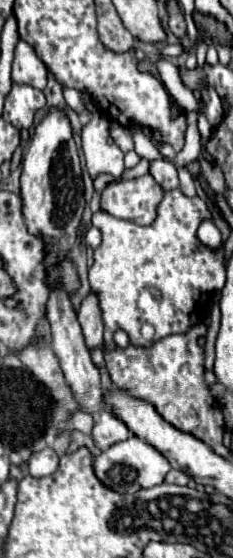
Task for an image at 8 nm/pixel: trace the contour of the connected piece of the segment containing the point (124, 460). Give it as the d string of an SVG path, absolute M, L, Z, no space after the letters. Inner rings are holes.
M129 437L113 447L109 447L107 451L101 451L95 459L93 459L93 469L97 479L113 489L115 493L127 495L127 493L137 493L139 489L149 489L155 485L161 485L165 481L169 467L169 461L151 445L147 445L145 441L141 441L139 437Z

